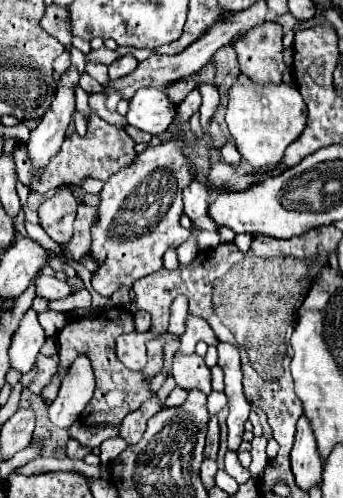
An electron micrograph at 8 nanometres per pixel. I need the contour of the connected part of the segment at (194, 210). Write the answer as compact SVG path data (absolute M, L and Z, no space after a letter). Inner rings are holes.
M188 187L184 191L184 213L194 221L196 229L192 233L206 231L216 231L216 223L208 215L208 205L212 199L214 191L209 187Z

